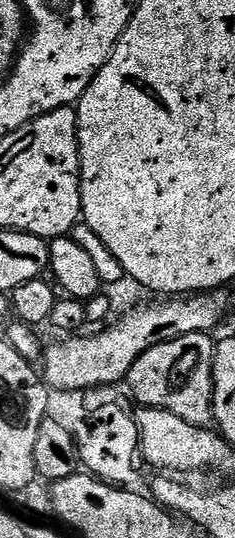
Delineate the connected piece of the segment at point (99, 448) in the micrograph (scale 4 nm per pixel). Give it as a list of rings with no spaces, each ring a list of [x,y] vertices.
[[[111,387],[102,391],[61,391],[57,394],[57,400],[60,401],[58,420],[61,427],[65,427],[65,431],[69,431],[69,435],[73,435],[79,444],[79,460],[88,474],[116,487],[131,487],[139,477],[139,467],[145,463],[139,448],[139,423],[125,406],[118,405],[119,397],[115,392]]]

